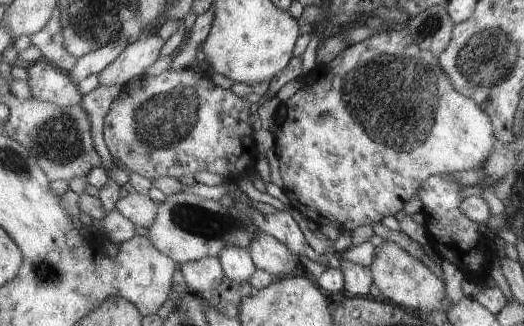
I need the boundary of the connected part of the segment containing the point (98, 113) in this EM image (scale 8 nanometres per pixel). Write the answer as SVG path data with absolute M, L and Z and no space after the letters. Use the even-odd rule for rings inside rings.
M98 85L94 90L84 94L81 101L82 107L88 111L88 117L92 119L92 137L100 157L104 157L104 163L101 166L102 169L106 169L106 172L112 165L113 157L106 146L103 134L104 117L122 88L122 85Z

